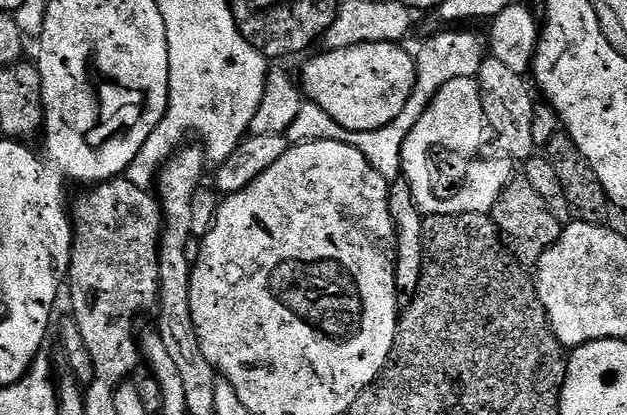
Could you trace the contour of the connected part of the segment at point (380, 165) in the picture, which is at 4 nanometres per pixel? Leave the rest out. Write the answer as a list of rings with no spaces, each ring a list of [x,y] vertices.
[[[441,32],[431,37],[415,54],[415,82],[413,92],[406,101],[405,108],[401,110],[396,120],[393,120],[381,129],[373,132],[353,132],[341,128],[339,124],[323,108],[310,100],[304,101],[287,129],[285,135],[290,143],[320,142],[321,140],[337,140],[357,148],[366,158],[367,162],[381,177],[388,182],[400,179],[403,166],[403,150],[409,132],[416,127],[417,121],[424,115],[425,109],[450,80],[469,79],[478,77],[481,64],[487,57],[487,44],[481,37],[473,32]]]

